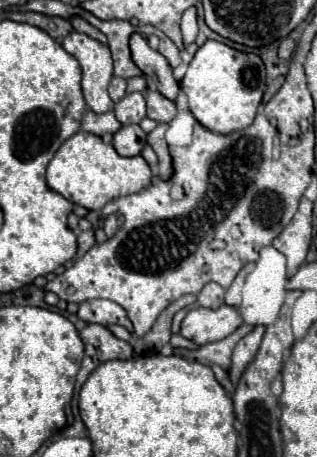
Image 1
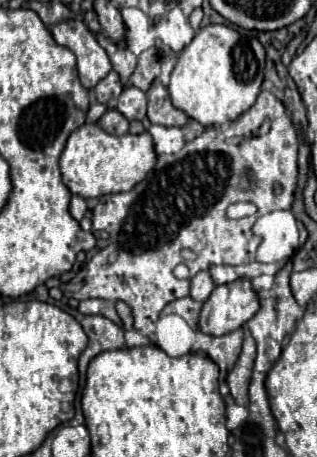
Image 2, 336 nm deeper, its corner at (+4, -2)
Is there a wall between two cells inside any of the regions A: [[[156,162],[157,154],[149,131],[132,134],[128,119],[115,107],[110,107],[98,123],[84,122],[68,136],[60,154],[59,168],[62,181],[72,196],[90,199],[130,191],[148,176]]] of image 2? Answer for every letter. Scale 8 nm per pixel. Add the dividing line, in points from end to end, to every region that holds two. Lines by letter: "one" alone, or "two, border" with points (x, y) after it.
A: two, border (97, 124), (112, 134), (129, 132)

